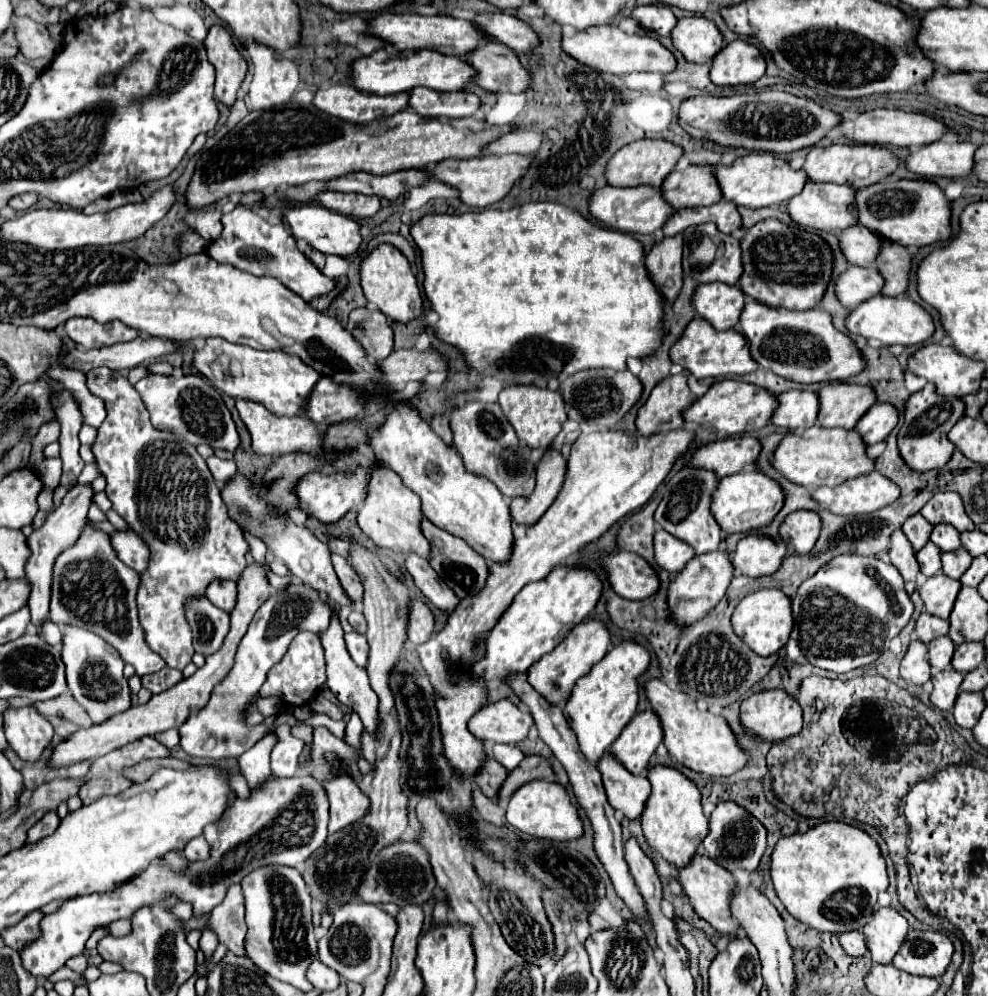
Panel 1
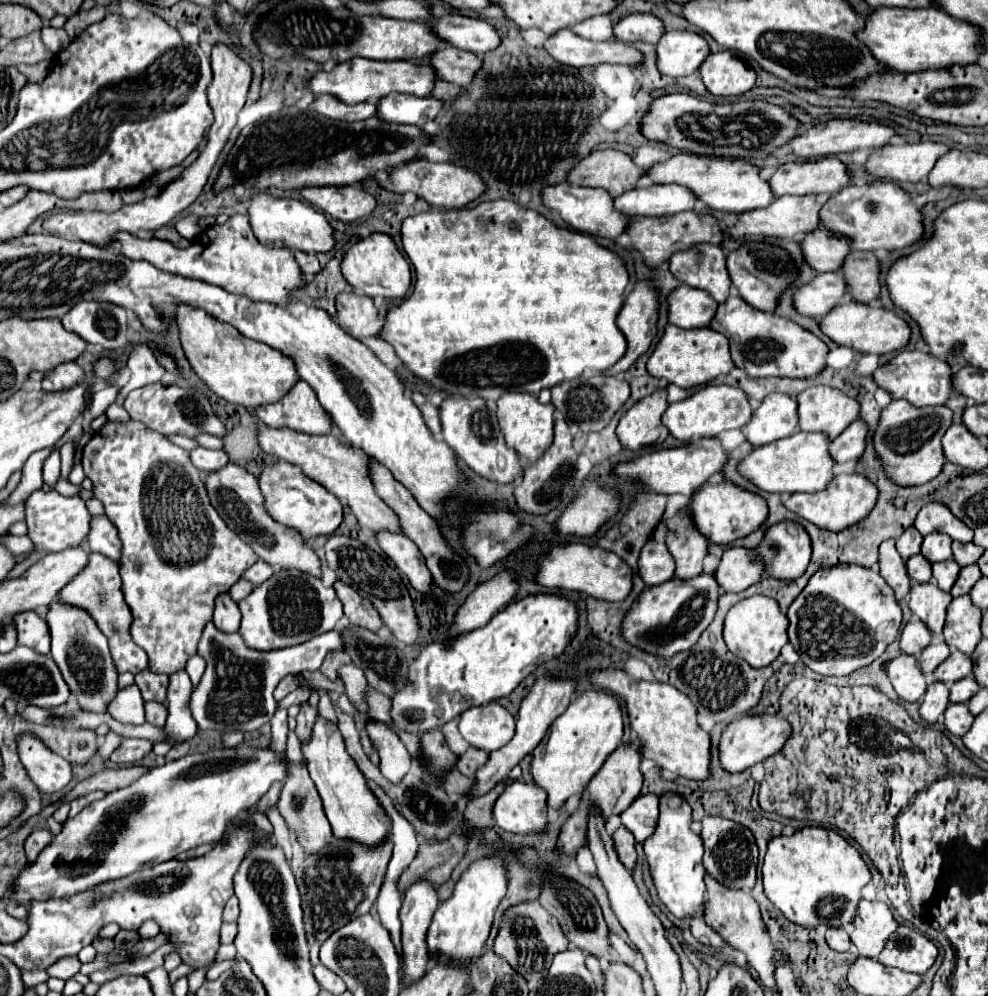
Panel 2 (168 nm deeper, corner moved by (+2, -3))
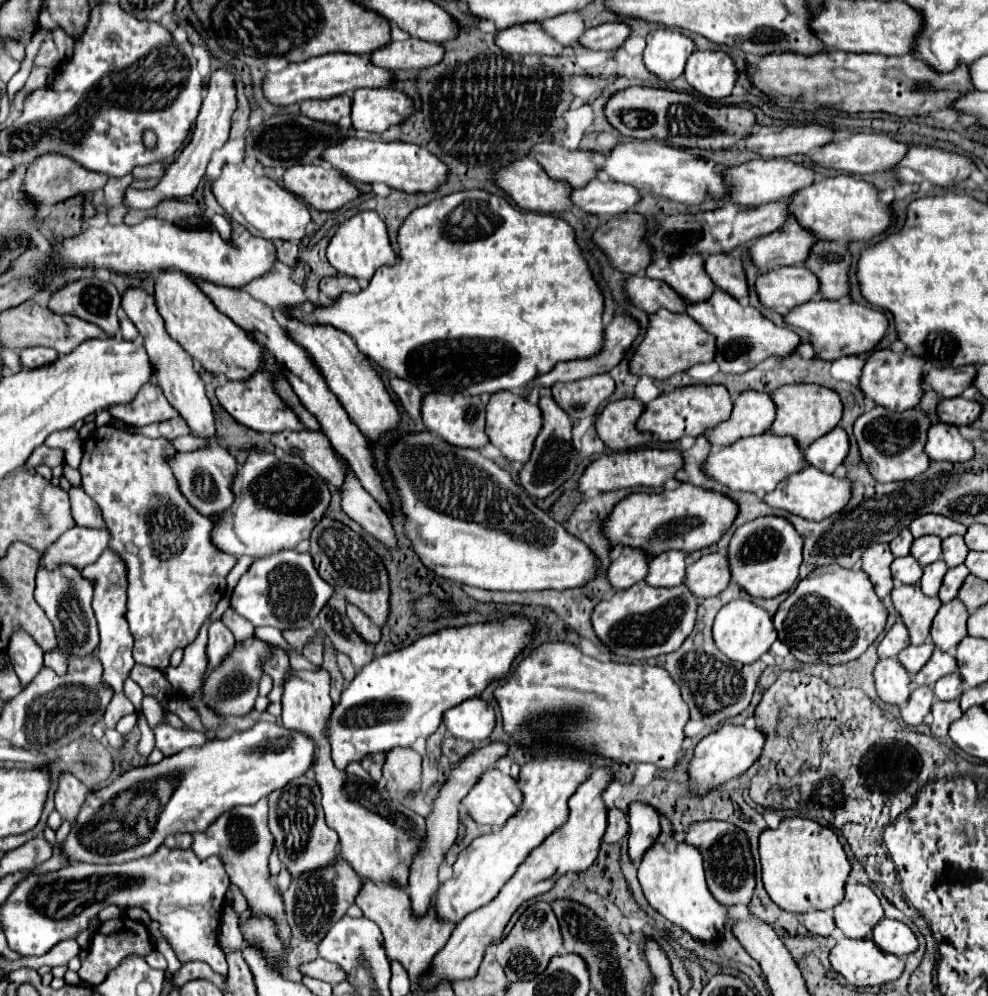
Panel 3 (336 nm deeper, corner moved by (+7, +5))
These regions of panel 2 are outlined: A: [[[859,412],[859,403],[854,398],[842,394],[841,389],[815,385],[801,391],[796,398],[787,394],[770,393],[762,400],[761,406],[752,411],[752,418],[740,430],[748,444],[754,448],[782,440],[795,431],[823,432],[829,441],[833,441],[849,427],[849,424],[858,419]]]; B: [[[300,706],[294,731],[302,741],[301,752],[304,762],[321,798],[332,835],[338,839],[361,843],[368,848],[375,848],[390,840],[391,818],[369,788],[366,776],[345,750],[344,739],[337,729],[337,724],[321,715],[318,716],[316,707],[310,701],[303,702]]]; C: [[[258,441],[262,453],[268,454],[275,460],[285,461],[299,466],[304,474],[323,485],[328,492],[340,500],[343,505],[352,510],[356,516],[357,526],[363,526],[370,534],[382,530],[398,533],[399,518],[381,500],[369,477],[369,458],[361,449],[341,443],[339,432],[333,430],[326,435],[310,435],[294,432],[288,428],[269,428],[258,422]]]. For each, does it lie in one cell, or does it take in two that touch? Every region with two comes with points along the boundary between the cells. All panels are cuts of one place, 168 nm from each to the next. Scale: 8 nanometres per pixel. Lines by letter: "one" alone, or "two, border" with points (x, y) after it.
A: two, border (795, 398), (796, 414), (798, 430)
B: two, border (318, 716), (311, 726), (309, 736), (306, 740), (302, 741)
C: one

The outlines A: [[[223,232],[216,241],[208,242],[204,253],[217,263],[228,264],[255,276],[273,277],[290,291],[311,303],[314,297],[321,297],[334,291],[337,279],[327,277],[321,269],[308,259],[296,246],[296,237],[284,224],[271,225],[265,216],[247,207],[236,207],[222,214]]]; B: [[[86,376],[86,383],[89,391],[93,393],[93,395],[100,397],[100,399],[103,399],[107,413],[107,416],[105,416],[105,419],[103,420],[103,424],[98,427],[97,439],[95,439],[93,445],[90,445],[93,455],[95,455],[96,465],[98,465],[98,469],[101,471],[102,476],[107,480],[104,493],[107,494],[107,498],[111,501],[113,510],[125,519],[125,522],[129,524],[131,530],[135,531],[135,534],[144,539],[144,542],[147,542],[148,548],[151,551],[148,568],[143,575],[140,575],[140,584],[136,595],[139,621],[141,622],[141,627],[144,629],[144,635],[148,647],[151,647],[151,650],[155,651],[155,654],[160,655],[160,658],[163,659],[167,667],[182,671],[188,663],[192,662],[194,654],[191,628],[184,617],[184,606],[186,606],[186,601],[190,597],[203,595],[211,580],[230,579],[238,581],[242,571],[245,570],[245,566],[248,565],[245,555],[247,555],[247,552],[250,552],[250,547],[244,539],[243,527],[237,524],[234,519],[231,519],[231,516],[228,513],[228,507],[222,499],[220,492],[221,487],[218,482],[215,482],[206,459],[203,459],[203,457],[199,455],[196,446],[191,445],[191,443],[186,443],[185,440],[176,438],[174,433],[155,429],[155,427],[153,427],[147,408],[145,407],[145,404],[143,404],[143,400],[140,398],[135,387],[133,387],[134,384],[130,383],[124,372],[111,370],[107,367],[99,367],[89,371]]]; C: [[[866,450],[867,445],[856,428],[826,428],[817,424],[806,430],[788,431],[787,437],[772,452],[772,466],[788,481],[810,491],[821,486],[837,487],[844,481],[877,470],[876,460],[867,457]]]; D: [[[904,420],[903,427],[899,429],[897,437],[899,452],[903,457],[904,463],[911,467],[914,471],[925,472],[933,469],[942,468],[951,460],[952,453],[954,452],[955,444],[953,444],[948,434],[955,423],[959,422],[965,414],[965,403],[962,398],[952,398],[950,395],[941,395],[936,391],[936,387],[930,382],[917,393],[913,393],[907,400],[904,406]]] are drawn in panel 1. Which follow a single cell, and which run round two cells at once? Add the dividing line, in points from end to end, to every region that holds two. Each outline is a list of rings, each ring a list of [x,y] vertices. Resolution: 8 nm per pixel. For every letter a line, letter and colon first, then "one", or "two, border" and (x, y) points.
A: one
B: one
C: one
D: one

